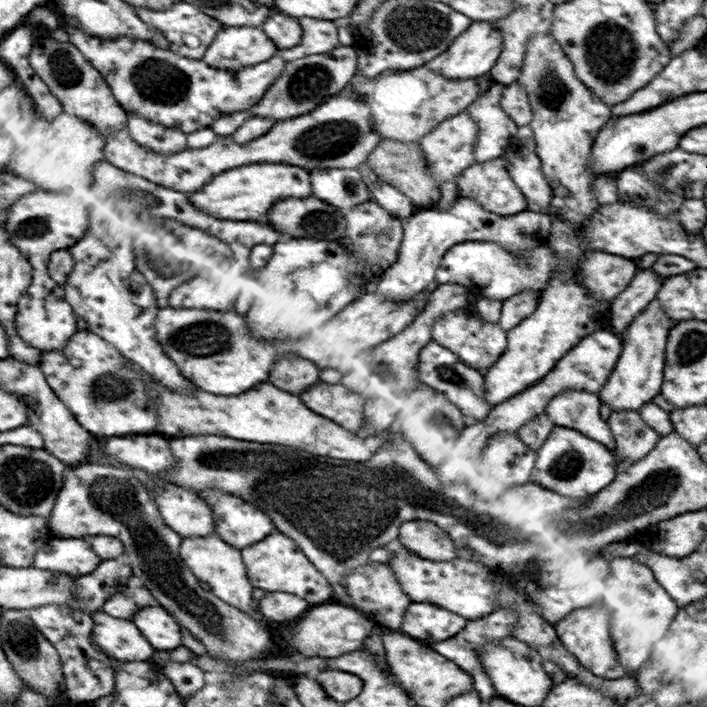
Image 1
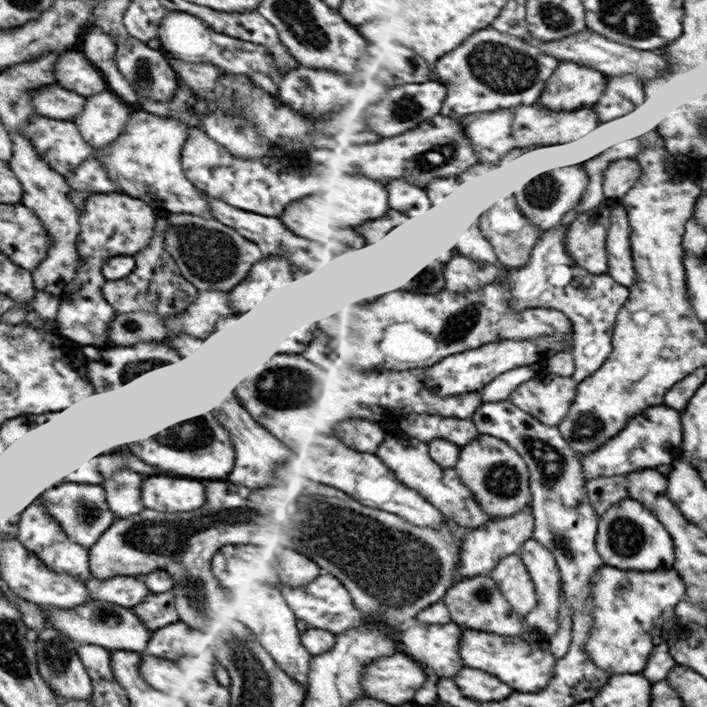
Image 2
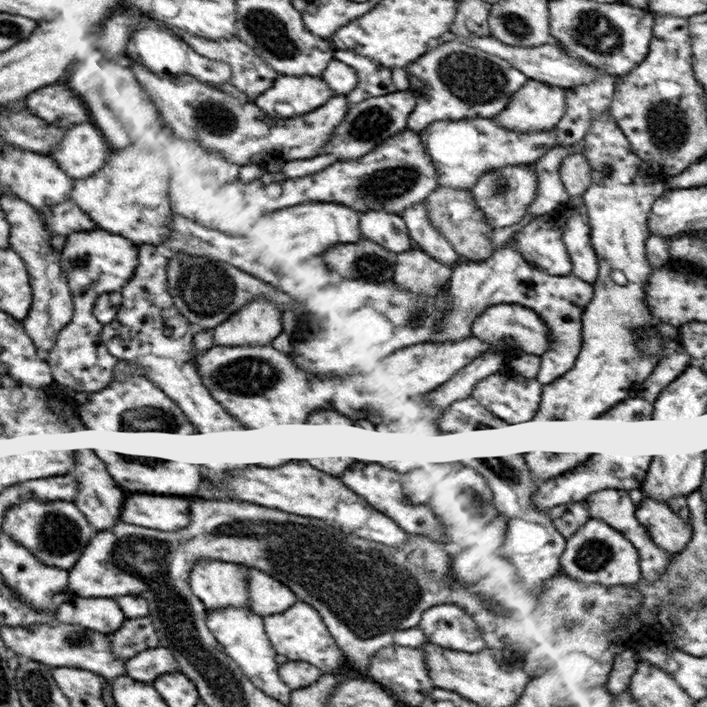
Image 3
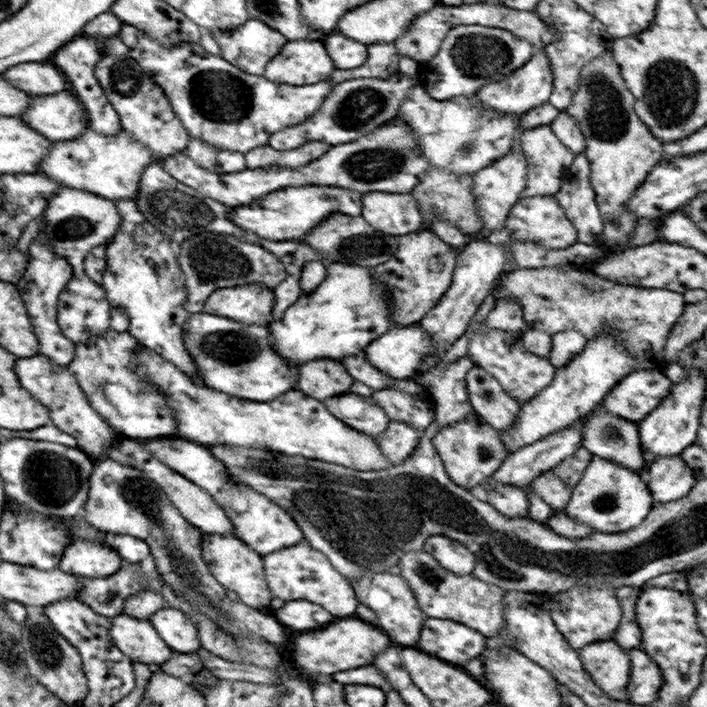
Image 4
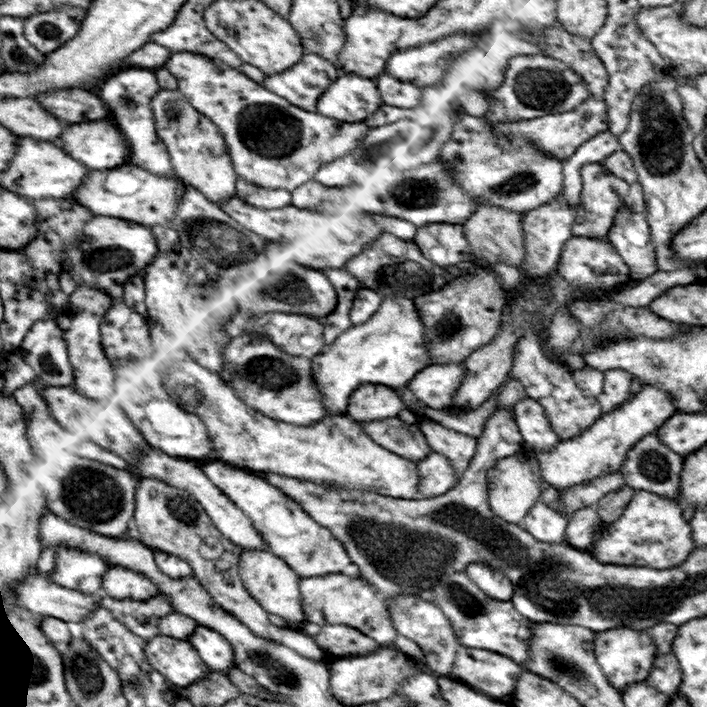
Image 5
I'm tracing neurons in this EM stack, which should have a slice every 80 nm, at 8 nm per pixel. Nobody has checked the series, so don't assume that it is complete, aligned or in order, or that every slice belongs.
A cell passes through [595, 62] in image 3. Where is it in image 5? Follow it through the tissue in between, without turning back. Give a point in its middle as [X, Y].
[689, 51]

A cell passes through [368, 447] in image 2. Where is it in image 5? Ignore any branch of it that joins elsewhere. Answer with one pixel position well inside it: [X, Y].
[370, 402]

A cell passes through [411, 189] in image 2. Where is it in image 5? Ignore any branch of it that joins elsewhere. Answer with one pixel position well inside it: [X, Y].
[443, 244]

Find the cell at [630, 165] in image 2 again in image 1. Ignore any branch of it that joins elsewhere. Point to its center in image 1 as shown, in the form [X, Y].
[516, 102]

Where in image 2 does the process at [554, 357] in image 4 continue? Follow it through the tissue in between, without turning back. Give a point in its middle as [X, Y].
[593, 302]

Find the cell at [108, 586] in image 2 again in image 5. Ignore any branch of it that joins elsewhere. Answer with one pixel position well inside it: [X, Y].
[121, 583]

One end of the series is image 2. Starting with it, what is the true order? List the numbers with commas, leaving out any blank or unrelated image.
2, 3, 1, 4, 5

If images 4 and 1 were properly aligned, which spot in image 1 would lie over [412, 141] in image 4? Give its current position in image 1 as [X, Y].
[354, 118]

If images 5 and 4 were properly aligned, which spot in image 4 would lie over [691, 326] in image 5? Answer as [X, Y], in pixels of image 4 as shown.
[639, 289]

